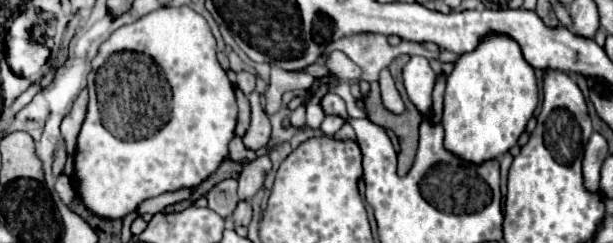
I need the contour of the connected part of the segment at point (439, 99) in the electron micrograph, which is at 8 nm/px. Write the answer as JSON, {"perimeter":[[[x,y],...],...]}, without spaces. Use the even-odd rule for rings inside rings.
{"perimeter":[[[441,73],[435,81],[433,89],[433,121],[441,121],[441,109],[443,109],[443,91],[445,91],[445,75]]]}

